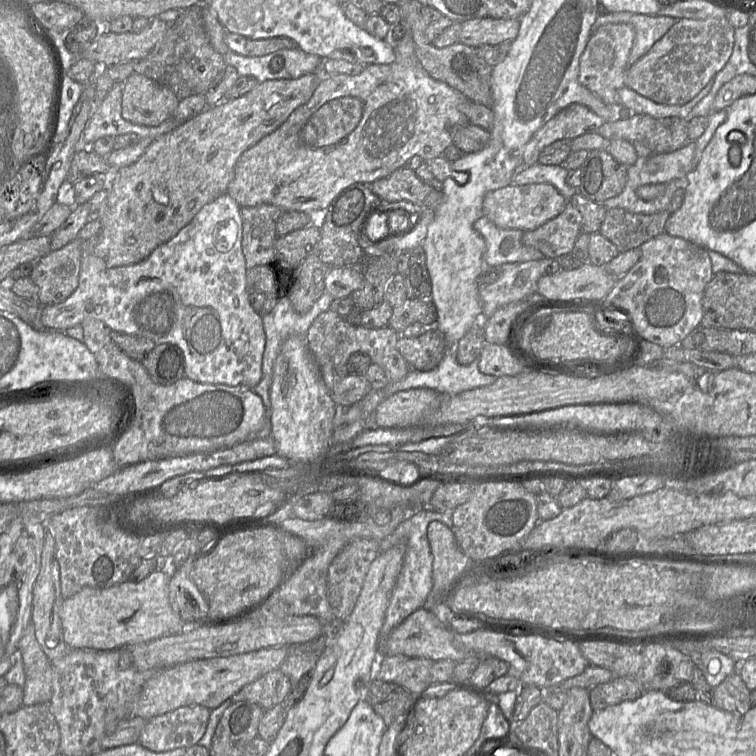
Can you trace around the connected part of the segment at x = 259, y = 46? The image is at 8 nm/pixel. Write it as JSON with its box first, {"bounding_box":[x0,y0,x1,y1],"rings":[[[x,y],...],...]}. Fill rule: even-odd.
{"bounding_box":[225,31,298,57],"rings":[[[225,31],[225,42],[231,52],[247,57],[265,56],[280,49],[298,47],[294,40],[285,37],[254,40],[227,31]]]}

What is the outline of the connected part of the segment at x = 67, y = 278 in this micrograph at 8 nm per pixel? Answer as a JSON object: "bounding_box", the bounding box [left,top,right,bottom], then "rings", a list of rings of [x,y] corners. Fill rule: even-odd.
{"bounding_box":[30,238,82,306],"rings":[[[77,238],[35,262],[30,278],[38,287],[38,302],[42,306],[65,301],[77,288],[82,242]]]}

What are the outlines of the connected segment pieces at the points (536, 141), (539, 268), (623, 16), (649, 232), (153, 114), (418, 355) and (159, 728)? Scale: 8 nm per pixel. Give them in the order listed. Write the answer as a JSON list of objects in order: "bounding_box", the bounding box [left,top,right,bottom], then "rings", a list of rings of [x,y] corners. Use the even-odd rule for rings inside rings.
[{"bounding_box":[523,104,606,166],"rings":[[[572,104],[561,110],[553,118],[547,121],[529,140],[523,152],[524,166],[531,166],[538,163],[541,151],[557,140],[572,140],[588,132],[597,132],[606,121],[592,110],[581,104]]]},{"bounding_box":[480,257,553,320],"rings":[[[546,257],[528,262],[503,264],[500,278],[481,288],[480,320],[488,319],[496,310],[507,304],[523,301],[538,293],[538,281],[545,275],[553,260]]]},{"bounding_box":[591,11,676,67],"rings":[[[599,11],[597,19],[591,27],[591,34],[605,24],[631,25],[635,30],[635,38],[628,58],[629,67],[643,57],[676,21],[675,18],[662,15],[650,16],[632,12]]]},{"bounding_box":[599,189,685,252],"rings":[[[676,189],[666,210],[654,214],[637,214],[623,208],[607,209],[606,216],[599,233],[610,240],[619,250],[625,252],[639,248],[646,241],[665,232],[664,226],[671,213],[680,208],[683,203],[685,189]]]},{"bounding_box":[122,72,179,127],"rings":[[[134,72],[123,82],[122,117],[136,125],[155,127],[172,117],[179,101],[168,87]]]},{"bounding_box":[397,328,446,371],"rings":[[[432,328],[419,336],[401,336],[397,348],[411,369],[429,371],[443,359],[446,340],[442,332]]]},{"bounding_box":[138,705,211,752],"rings":[[[189,705],[148,720],[138,743],[156,752],[189,748],[199,743],[205,734],[211,709]]]}]

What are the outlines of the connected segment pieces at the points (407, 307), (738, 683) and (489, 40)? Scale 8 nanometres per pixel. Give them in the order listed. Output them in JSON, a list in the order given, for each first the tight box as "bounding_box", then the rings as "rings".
[{"bounding_box":[388,299,437,333],"rings":[[[406,299],[403,304],[393,307],[388,326],[402,333],[409,326],[422,324],[435,327],[437,311],[431,300]]]},{"bounding_box":[713,670,752,714],"rings":[[[738,670],[713,688],[713,705],[718,709],[745,714],[752,706],[750,690],[743,682]]]},{"bounding_box":[459,18,520,48],"rings":[[[475,18],[462,22],[459,42],[477,48],[482,45],[513,41],[519,34],[520,20]]]}]

